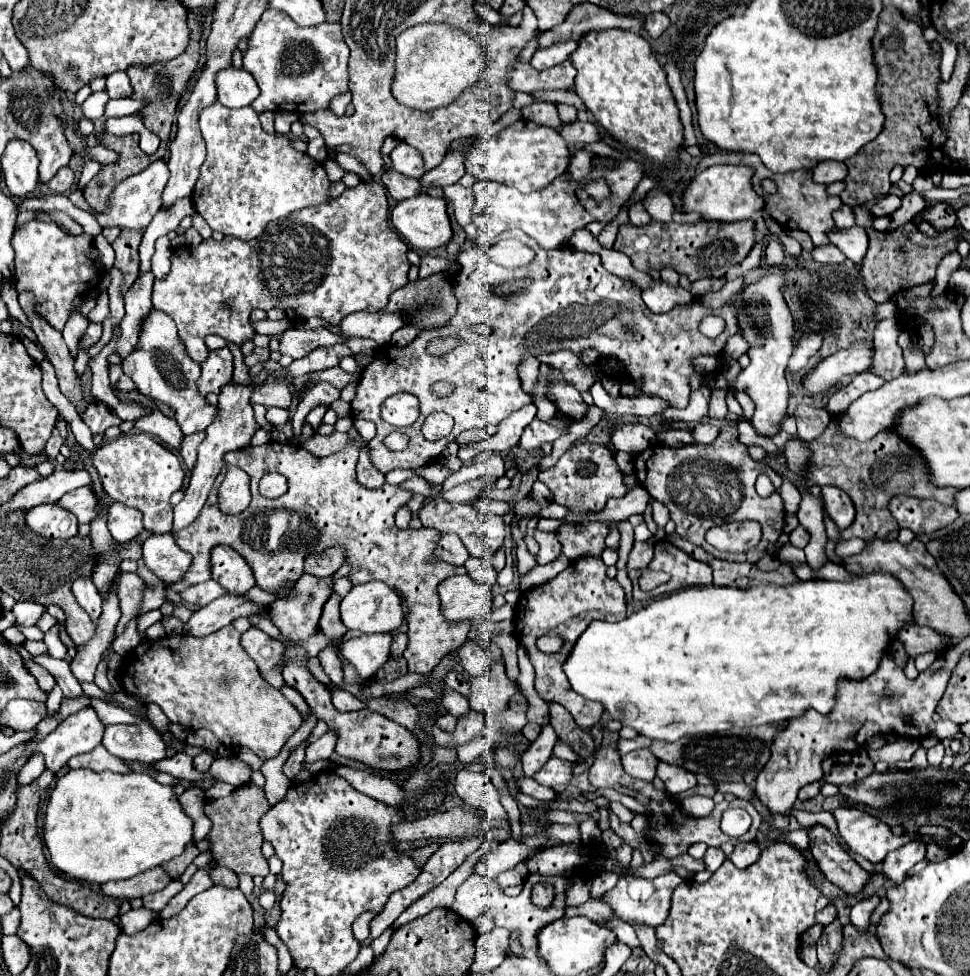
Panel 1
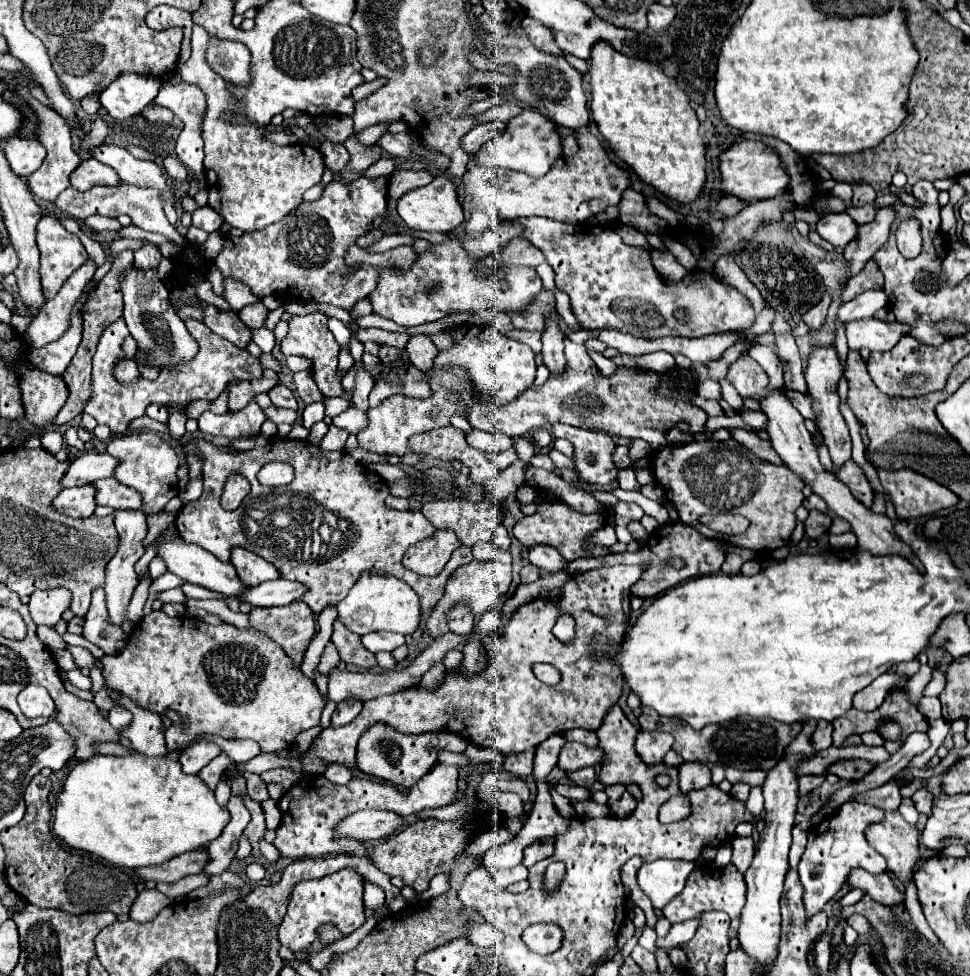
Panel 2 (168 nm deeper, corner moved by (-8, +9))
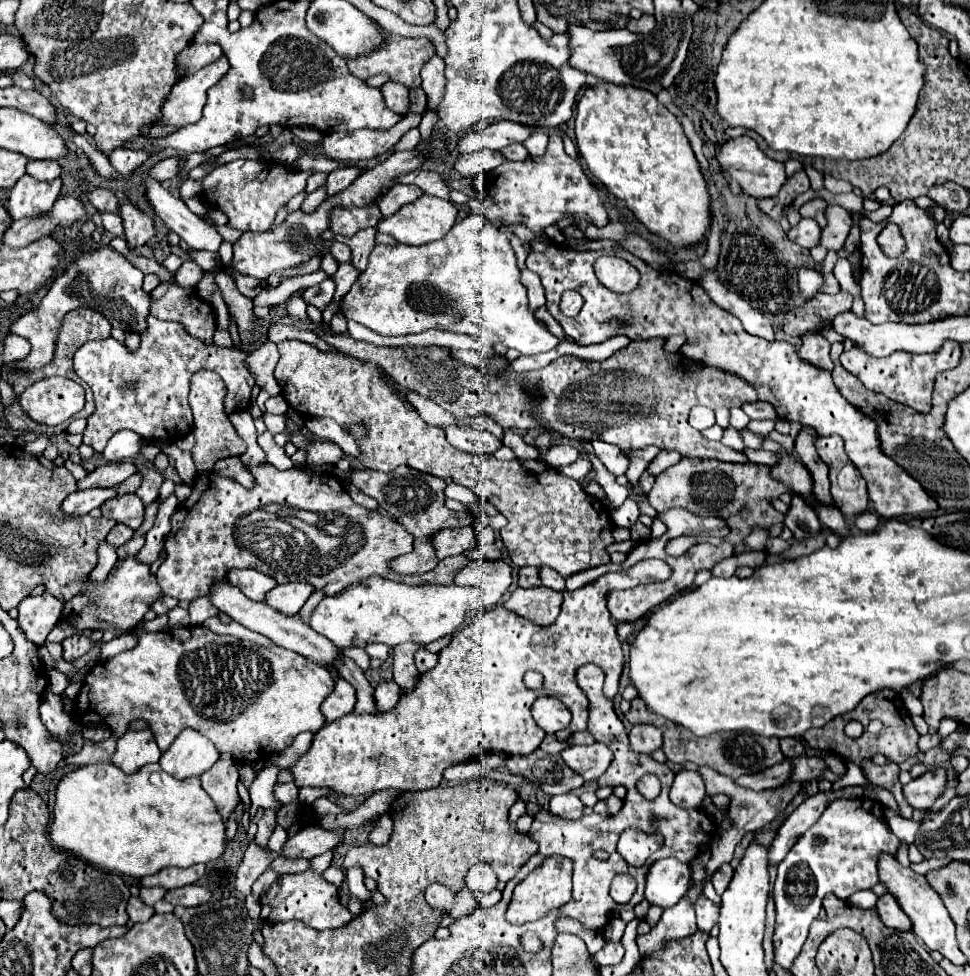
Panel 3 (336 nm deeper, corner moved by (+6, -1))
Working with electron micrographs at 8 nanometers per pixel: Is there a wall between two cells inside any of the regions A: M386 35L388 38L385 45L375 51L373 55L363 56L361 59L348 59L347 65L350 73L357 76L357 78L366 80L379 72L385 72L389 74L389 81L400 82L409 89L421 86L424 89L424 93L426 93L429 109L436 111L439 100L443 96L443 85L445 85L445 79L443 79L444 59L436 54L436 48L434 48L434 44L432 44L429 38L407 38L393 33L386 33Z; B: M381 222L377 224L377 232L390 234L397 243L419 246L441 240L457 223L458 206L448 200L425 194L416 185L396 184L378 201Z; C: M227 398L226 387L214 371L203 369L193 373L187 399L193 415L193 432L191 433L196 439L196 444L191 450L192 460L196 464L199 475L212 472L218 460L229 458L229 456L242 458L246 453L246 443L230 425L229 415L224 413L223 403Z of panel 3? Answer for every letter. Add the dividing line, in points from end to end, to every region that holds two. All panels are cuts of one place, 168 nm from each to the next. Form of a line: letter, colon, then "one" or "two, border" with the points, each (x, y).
A: two, border (435, 54), (420, 68), (421, 85)
B: two, border (424, 193), (414, 201), (405, 203), (391, 215), (381, 219)
C: one

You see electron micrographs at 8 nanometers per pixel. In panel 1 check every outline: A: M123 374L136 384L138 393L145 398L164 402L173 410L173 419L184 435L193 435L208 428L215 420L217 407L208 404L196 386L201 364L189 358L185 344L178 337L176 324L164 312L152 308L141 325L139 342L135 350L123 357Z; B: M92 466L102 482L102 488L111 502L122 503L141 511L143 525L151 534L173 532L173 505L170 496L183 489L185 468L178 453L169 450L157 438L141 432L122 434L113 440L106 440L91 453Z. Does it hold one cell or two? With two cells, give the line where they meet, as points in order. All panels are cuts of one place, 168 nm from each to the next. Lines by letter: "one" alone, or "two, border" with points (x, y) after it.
A: one
B: one

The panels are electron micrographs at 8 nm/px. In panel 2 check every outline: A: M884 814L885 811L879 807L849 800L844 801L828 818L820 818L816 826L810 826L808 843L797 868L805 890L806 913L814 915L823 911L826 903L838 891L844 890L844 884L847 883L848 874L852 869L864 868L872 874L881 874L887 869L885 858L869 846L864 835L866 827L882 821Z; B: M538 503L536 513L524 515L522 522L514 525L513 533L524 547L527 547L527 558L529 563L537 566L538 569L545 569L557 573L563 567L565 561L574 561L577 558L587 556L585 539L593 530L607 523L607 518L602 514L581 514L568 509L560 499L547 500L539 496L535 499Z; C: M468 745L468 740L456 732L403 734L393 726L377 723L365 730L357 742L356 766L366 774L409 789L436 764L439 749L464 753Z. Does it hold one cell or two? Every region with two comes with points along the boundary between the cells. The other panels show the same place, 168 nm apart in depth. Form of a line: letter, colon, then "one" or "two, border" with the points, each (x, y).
A: one
B: two, border (527, 549), (533, 543), (543, 542), (551, 545), (565, 560)
C: one

